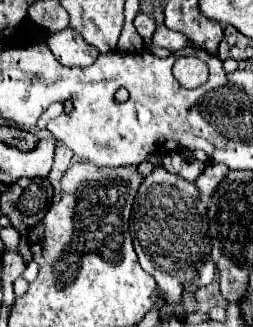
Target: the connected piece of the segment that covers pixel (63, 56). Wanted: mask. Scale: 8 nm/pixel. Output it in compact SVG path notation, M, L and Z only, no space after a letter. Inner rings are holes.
M64 29L48 37L48 47L54 51L56 59L68 67L88 67L100 55L96 47L88 45L80 33L74 29Z

